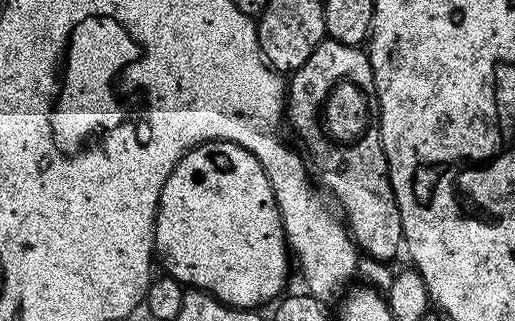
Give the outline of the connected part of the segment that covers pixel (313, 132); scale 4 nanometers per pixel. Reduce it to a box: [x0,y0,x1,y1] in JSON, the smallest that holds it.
[285,38,405,260]

